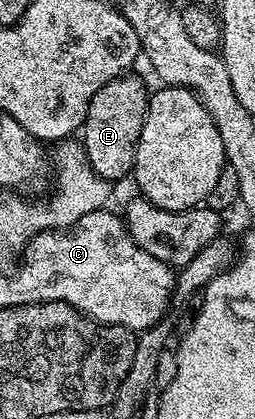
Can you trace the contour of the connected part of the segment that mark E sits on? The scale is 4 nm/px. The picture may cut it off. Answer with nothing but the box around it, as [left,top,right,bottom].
[81,72,149,184]

